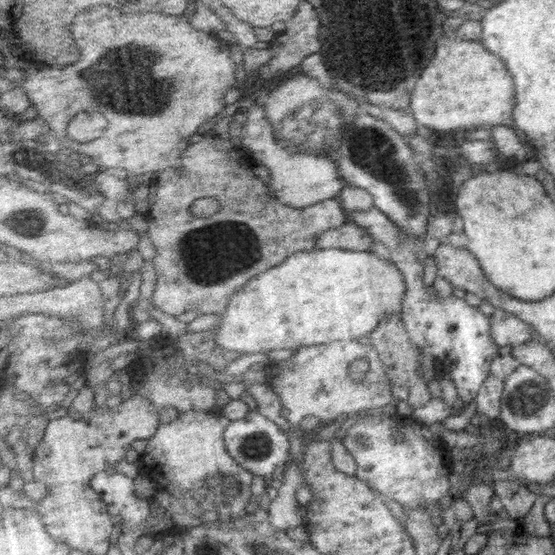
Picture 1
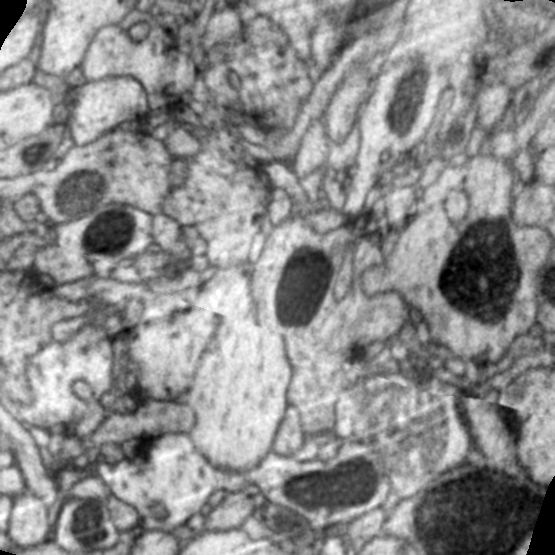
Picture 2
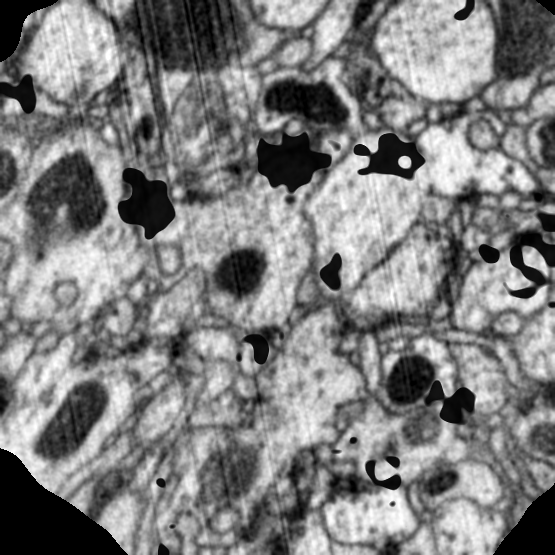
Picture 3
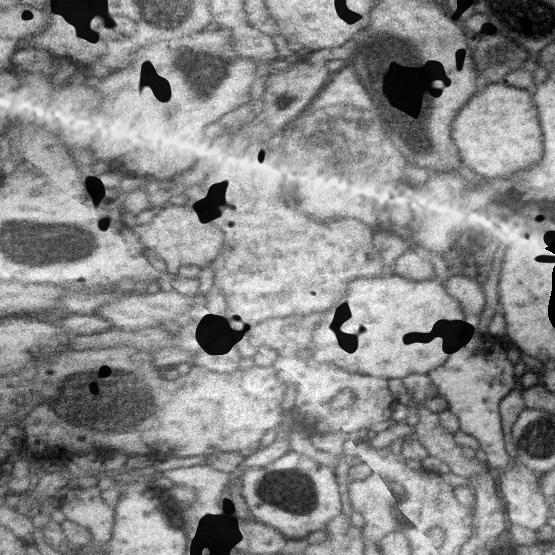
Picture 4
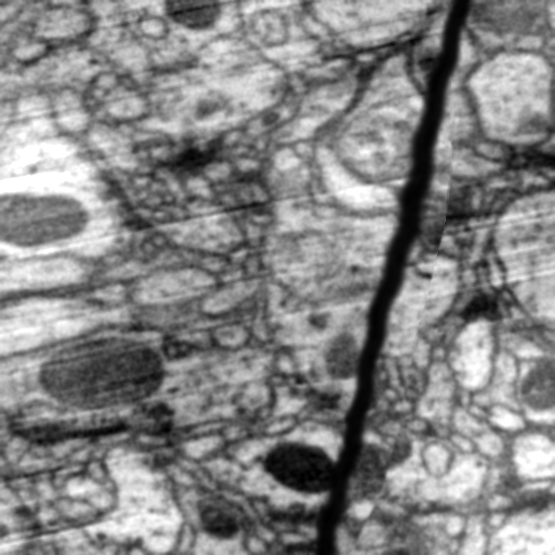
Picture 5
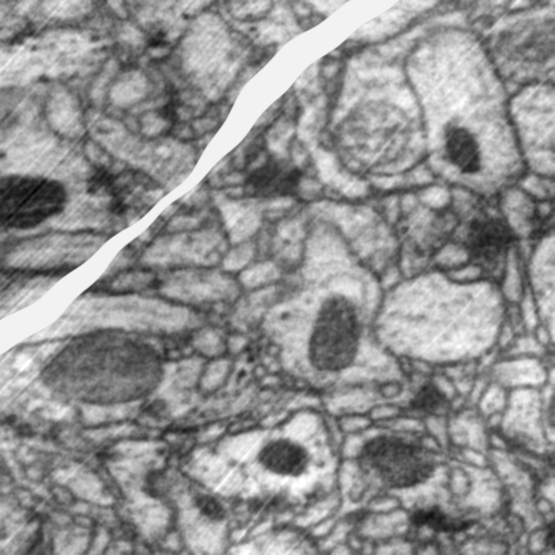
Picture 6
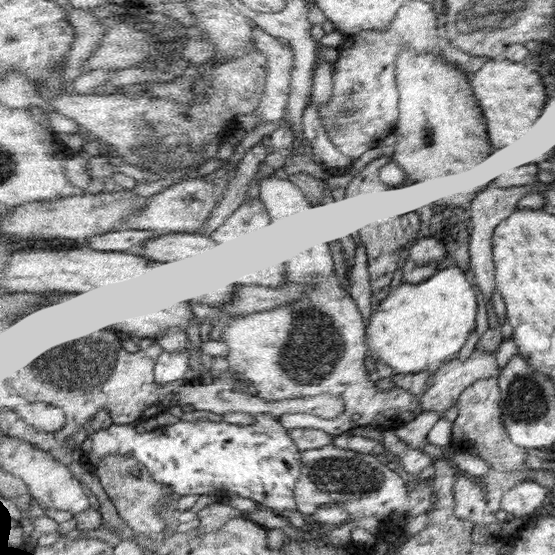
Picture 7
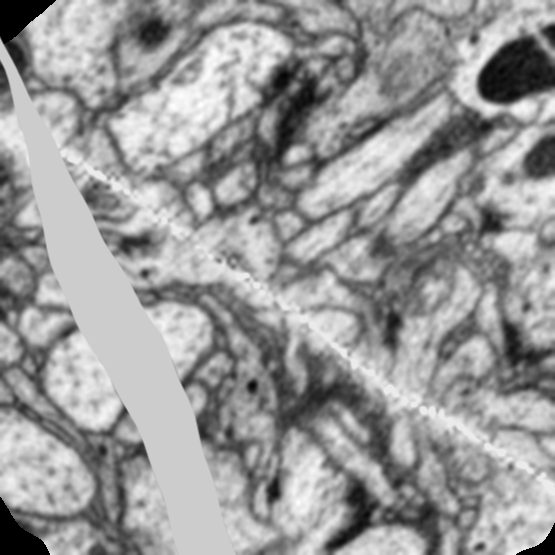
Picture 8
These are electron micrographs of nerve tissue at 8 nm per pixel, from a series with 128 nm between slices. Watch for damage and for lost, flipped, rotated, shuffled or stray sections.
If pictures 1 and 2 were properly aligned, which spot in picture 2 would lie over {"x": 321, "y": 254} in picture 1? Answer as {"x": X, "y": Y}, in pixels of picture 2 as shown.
{"x": 283, "y": 390}

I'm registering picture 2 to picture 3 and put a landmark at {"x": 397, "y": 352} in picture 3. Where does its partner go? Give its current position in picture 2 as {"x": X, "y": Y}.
{"x": 135, "y": 252}

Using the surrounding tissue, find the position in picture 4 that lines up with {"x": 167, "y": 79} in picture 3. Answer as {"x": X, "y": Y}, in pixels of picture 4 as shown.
{"x": 343, "y": 88}

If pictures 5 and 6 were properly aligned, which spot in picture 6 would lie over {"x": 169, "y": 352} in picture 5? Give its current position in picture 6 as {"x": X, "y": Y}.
{"x": 171, "y": 351}

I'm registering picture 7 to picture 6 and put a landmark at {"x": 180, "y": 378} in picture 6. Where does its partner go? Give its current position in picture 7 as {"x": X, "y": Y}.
{"x": 138, "y": 368}

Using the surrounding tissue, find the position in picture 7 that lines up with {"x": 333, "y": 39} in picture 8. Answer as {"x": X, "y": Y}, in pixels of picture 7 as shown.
{"x": 107, "y": 438}

